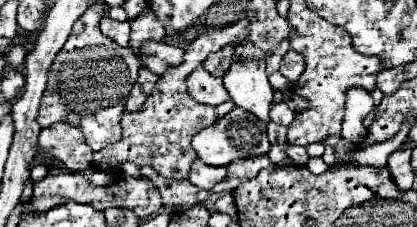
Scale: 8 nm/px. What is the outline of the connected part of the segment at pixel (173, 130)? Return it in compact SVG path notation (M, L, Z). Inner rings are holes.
M244 16L226 28L212 30L212 32L206 32L200 38L196 38L186 48L182 64L168 68L164 72L164 76L160 76L160 80L156 82L154 90L148 96L148 100L144 102L144 106L136 112L122 114L122 140L106 146L100 152L94 152L94 168L96 170L112 168L112 172L120 172L120 164L124 160L128 160L128 162L134 162L136 166L150 164L164 178L178 178L178 180L188 178L190 166L198 158L194 148L190 146L190 140L194 134L204 130L208 124L214 124L216 114L214 114L214 106L200 106L200 102L190 98L188 88L186 88L186 78L188 78L188 74L192 74L192 70L196 70L196 66L200 66L206 60L206 56L210 52L220 50L228 44L236 44L246 34L248 34L248 18ZM108 162L112 162L112 166Z

